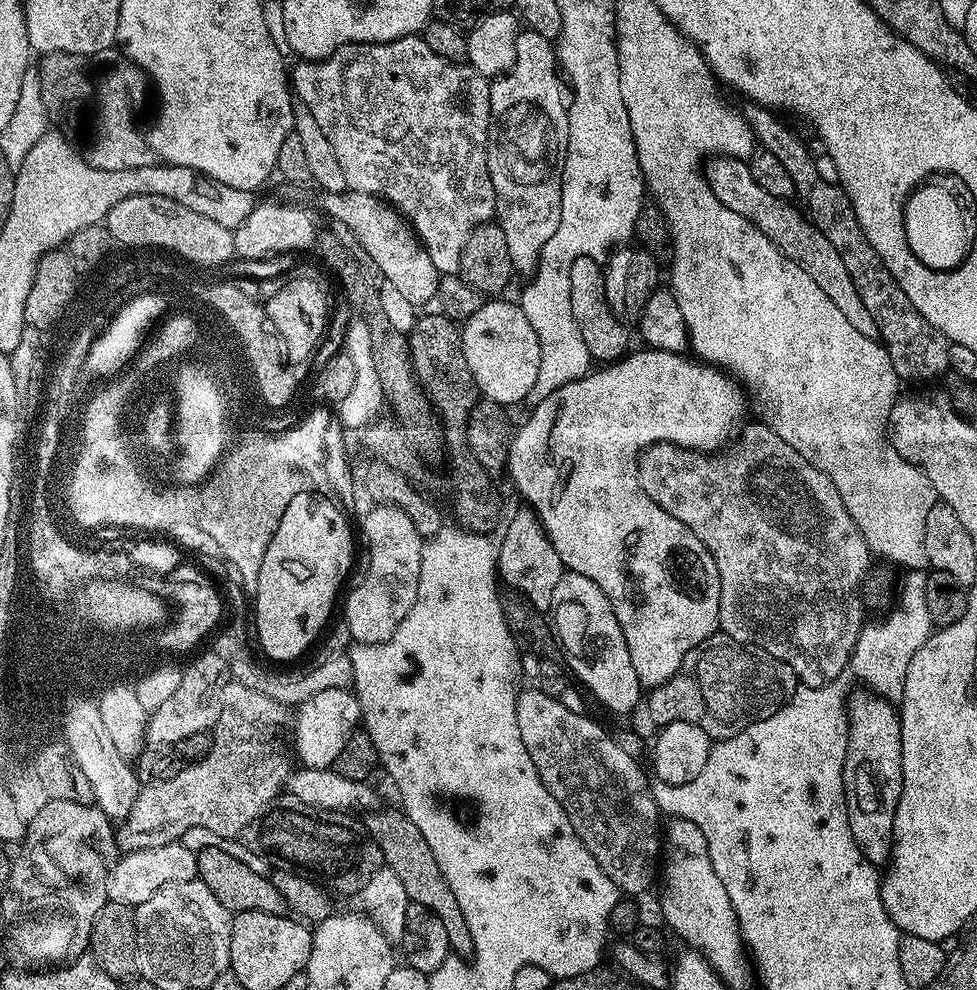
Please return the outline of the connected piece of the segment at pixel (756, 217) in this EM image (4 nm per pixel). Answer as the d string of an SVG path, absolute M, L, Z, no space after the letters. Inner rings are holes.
M720 154L711 164L712 169L709 172L707 169L706 179L714 198L718 198L722 206L730 206L734 214L742 214L742 218L746 218L754 227L770 236L784 255L804 267L806 274L810 274L810 278L814 278L814 282L822 286L826 298L830 298L830 302L834 302L834 306L842 310L842 315L849 320L850 326L854 326L854 330L858 330L858 334L866 334L866 338L871 340L880 340L878 322L870 318L870 310L866 310L866 305L862 303L862 298L850 278L850 270L846 270L846 262L842 262L842 254L838 254L830 238L826 238L826 234L822 234L799 207L796 209L791 204L791 199L770 194L770 190L762 190L762 186L754 182L754 174L747 159Z

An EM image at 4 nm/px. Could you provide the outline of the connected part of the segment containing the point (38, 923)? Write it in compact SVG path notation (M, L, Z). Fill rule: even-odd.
M48 800L30 816L19 845L21 856L11 861L8 887L2 892L2 912L8 923L4 936L22 959L29 960L24 962L32 966L59 966L69 958L81 955L89 947L92 923L98 918L102 906L109 901L108 870L115 866L118 859L116 831L113 821L92 802Z

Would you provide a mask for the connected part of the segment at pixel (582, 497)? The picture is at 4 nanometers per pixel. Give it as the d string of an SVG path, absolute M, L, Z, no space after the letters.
M629 351L623 358L601 367L604 368L601 372L592 370L587 376L568 382L561 389L554 390L548 398L544 398L536 404L531 409L533 412L529 414L528 421L521 428L519 425L515 429L512 445L508 451L506 476L516 483L517 490L533 504L529 505L538 513L540 522L544 525L544 530L548 533L550 542L565 569L590 578L604 591L618 618L618 626L622 626L622 634L626 638L626 646L630 650L630 662L634 662L634 670L638 670L641 685L645 689L651 690L675 674L678 666L682 666L686 654L690 654L690 650L694 650L705 640L717 635L720 622L718 614L720 597L715 591L699 592L699 564L700 556L702 557L700 540L681 520L675 520L669 512L662 510L662 506L655 504L646 494L644 483L640 480L638 450L648 449L651 444L677 444L683 448L695 448L696 451L705 454L719 453L733 443L732 431L736 427L739 429L745 423L744 411L748 408L749 397L746 395L746 389L741 381L715 364L678 352L644 351L646 352Z

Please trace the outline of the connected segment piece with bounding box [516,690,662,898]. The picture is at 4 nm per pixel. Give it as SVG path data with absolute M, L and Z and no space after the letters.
M533 690L533 692L521 691L516 698L516 721L518 722L518 730L522 734L522 742L526 742L526 750L530 754L530 758L534 762L534 766L538 770L538 774L542 778L542 782L550 790L550 794L554 794L554 798L564 808L564 813L570 818L570 826L574 826L574 830L578 834L578 838L586 846L586 850L590 850L590 854L602 866L602 870L606 873L621 893L627 894L632 898L640 898L644 891L651 886L652 883L657 883L658 880L658 864L656 868L656 855L661 855L662 852L662 813L656 804L656 799L652 796L652 784L650 776L640 769L640 764L599 724L596 720L591 720L588 716L583 716L580 712L575 712L572 708L567 708L564 705L563 699L548 696L545 692Z

